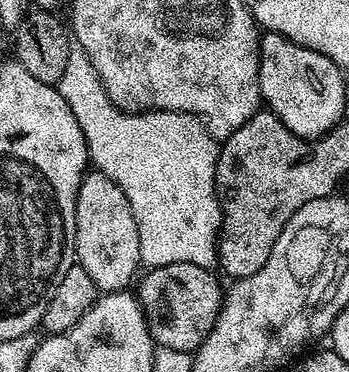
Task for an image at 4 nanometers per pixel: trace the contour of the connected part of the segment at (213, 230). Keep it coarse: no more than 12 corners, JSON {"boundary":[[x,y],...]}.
{"boundary":[[69,51],[56,89],[129,199],[148,270],[219,260],[219,145],[190,113],[109,99]]}

